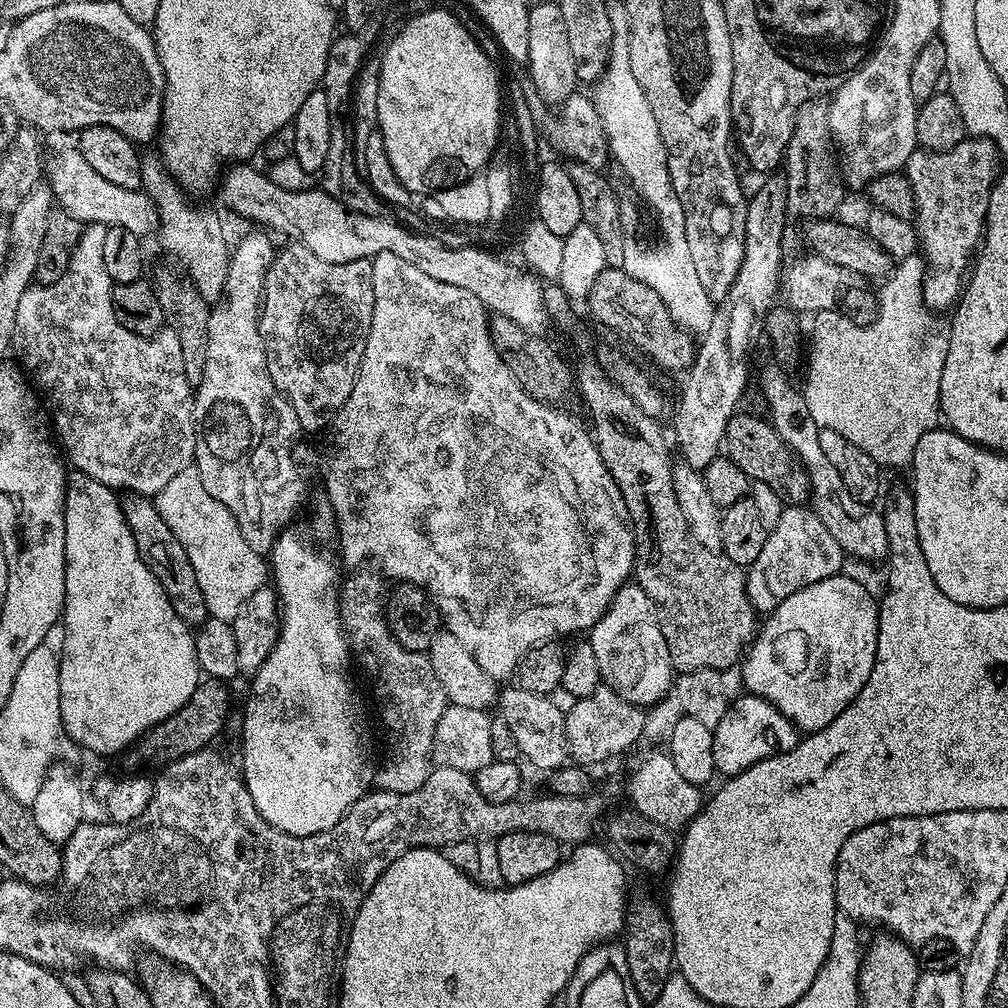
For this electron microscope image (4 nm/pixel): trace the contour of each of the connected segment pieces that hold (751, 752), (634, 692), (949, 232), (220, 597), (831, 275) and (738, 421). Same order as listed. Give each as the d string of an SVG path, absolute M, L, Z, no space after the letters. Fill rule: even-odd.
M743 694L729 703L722 722L712 729L713 766L721 777L737 776L750 766L762 762L767 756L774 756L778 751L776 743L780 740L780 728L789 727L788 721L768 700L760 696Z
M635 582L623 584L614 594L610 606L598 618L598 622L590 630L590 642L594 646L594 654L598 657L598 670L603 687L614 690L626 702L635 704L641 710L648 710L664 695L674 688L674 669L670 662L670 650L666 646L666 638L662 638L662 630L656 621L656 611L652 609L650 598L646 598L646 590L642 590Z
M970 136L950 151L917 148L905 164L904 175L914 196L916 239L919 251L924 252L922 259L926 267L922 291L929 309L951 309L962 291L970 257L977 251L983 235L989 194L1000 174L998 162L1000 155L992 140ZM940 264L952 264L952 268L948 268L948 272L956 276L952 284L936 284Z
M194 466L182 469L161 492L157 492L154 503L158 514L162 514L162 522L174 530L174 538L182 542L182 550L186 550L186 558L190 558L190 566L194 566L194 575L198 577L198 586L202 590L202 598L206 598L206 610L209 617L222 619L231 622L238 618L238 610L254 594L254 590L265 587L266 581L270 576L270 568L266 563L265 557L261 553L253 550L246 538L242 538L242 530L230 514L230 510L218 498L210 494L207 484L202 482L198 470Z
M808 254L805 260L796 260L789 268L787 265L778 296L787 307L793 310L801 310L800 308L812 308L811 310L870 308L872 310L877 307L878 296L872 293L871 287L873 288L873 285L867 276L826 262L821 256Z
M743 412L733 413L724 431L722 448L728 457L748 478L753 481L766 482L780 500L788 506L804 506L809 503L807 469L795 453L784 443L779 434L773 430L769 421Z

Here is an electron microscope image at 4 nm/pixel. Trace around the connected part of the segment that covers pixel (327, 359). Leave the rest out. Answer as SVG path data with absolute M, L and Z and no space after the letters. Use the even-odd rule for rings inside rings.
M295 242L285 243L285 248L275 253L272 264L268 267L268 273L264 279L264 294L260 301L260 337L264 339L264 349L268 352L268 369L274 386L280 395L286 397L290 406L294 406L294 414L298 414L298 422L305 433L316 432L319 428L327 429L336 411L350 398L350 390L354 390L356 375L360 369L360 363L366 350L366 338L370 334L370 318L374 314L374 286L372 285L371 260L355 260L345 264L334 262L322 262L314 250L306 250L306 246Z

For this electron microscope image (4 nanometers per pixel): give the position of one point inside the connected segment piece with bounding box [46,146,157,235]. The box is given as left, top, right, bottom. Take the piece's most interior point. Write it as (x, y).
(76, 188)

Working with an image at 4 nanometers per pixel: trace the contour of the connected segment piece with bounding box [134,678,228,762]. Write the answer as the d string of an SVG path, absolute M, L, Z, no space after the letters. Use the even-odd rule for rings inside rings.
M208 678L200 683L194 694L190 694L182 710L174 710L170 718L156 724L136 741L134 753L136 752L137 758L171 762L209 747L216 736L216 731L223 726L224 719L228 716L228 692L224 688L226 688L225 681L219 679Z

